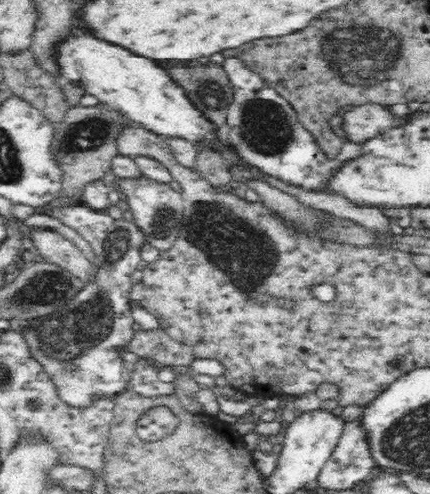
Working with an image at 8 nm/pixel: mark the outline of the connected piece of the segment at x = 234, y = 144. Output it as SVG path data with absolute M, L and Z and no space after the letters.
M237 57L224 59L221 66L233 90L233 99L226 116L229 145L247 165L303 190L323 192L330 187L338 170L362 155L366 142L355 142L343 128L346 108L335 111L329 121L331 131L341 137L344 143L335 159L330 160L319 144L316 144L313 135L297 119L291 103L273 87L269 87L269 83L257 71L249 69L247 63Z

